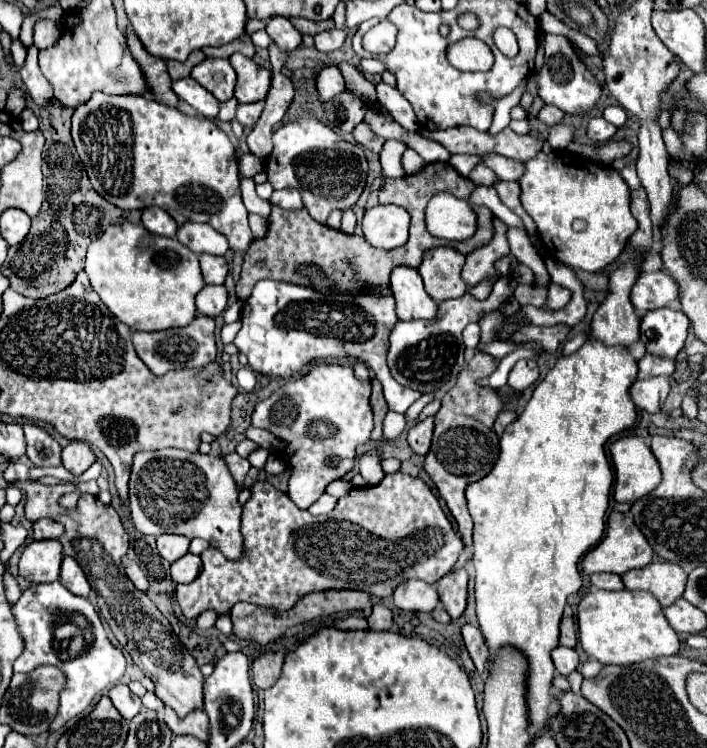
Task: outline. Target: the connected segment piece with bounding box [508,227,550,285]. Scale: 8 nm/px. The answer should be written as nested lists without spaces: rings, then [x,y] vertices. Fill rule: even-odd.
[[[510,227],[508,229],[508,243],[510,243],[510,251],[516,257],[516,261],[522,263],[522,265],[526,265],[526,267],[530,267],[534,271],[534,275],[536,275],[536,283],[534,285],[548,285],[550,277],[548,277],[546,265],[540,259],[538,251],[534,249],[534,245],[532,245],[526,229]]]

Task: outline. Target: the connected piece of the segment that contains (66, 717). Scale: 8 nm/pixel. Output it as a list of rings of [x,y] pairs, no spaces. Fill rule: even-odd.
[[[60,581],[28,587],[12,607],[12,613],[24,639],[24,651],[14,661],[14,673],[28,673],[30,669],[52,665],[72,683],[72,699],[62,699],[50,731],[62,729],[72,717],[80,715],[100,691],[114,687],[124,675],[126,659],[106,637],[94,605],[88,599],[70,593]]]

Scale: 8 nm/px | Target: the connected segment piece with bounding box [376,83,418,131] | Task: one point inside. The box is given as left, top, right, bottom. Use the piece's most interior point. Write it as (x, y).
(401, 110)

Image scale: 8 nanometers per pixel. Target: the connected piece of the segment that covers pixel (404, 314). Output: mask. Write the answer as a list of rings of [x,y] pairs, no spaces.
[[[396,267],[390,277],[390,289],[396,301],[396,315],[400,321],[436,317],[438,305],[424,291],[422,277],[416,269]]]

